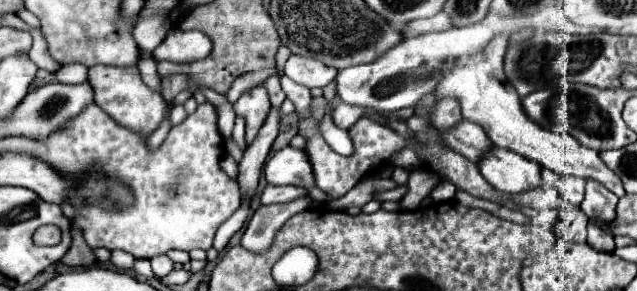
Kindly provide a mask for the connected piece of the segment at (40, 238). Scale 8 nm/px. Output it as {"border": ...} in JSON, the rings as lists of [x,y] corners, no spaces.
{"border":[[[54,225],[41,226],[33,235],[33,241],[40,246],[53,246],[60,242],[60,229]]]}

